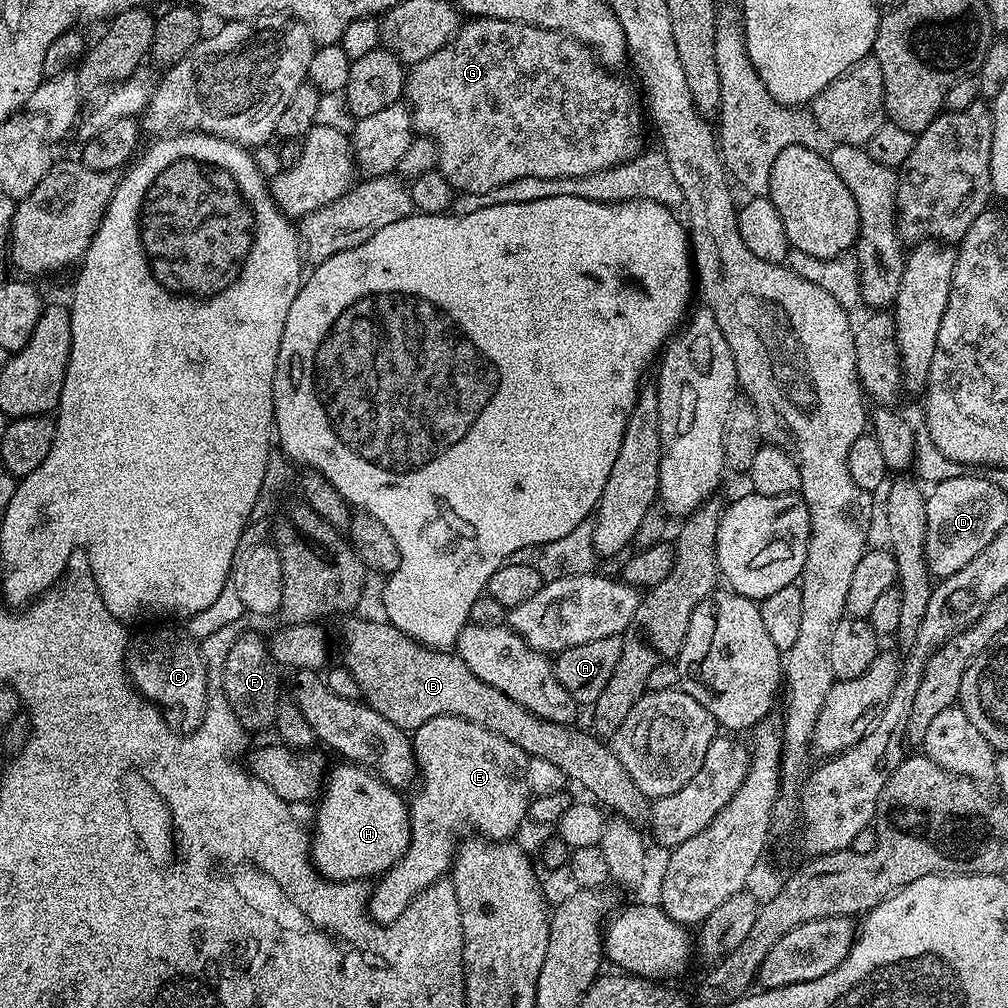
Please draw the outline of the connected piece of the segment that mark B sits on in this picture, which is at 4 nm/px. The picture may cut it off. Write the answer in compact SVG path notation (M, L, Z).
M380 620L345 622L342 664L354 682L358 682L363 703L378 710L386 722L394 722L394 726L405 730L415 730L422 726L422 722L430 722L430 718L466 718L506 738L506 742L514 742L514 746L521 748L527 756L554 762L565 778L571 783L573 780L581 784L593 796L589 797L603 805L609 813L625 816L633 822L640 822L643 816L645 819L649 815L649 797L638 790L634 778L626 774L626 766L618 762L603 739L572 724L555 724L538 718L538 714L530 714L526 706L518 706L514 698L506 698L502 690L494 690L490 682L482 682L482 678L478 678L478 674L474 674L474 670L470 670L470 666L466 666L455 651L428 648L402 634L402 630L393 624Z

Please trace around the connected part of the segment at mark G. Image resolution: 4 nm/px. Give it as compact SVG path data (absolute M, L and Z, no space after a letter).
M469 19L448 44L442 46L442 50L430 54L430 58L407 69L404 96L408 107L412 109L413 129L421 137L434 141L438 149L438 171L457 193L494 190L498 186L506 186L506 182L514 182L514 178L561 180L575 176L589 176L592 172L600 172L603 168L615 168L617 164L633 159L638 152L636 147L640 144L640 136L636 133L636 123L640 120L639 114L636 113L636 100L628 93L627 86L616 77L616 74L601 66L584 45L577 40L571 40L563 32L555 32L549 28L535 28L513 20Z

